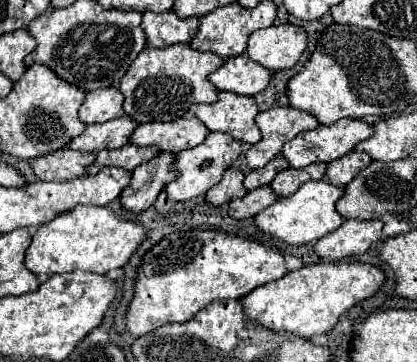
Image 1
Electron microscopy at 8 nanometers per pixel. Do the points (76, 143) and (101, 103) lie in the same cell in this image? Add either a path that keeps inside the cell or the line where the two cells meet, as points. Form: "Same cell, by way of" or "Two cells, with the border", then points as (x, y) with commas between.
Two cells, with the border (85, 124), (103, 123), (104, 121), (110, 121), (110, 119), (117, 119), (118, 117), (123, 117), (126, 115)

